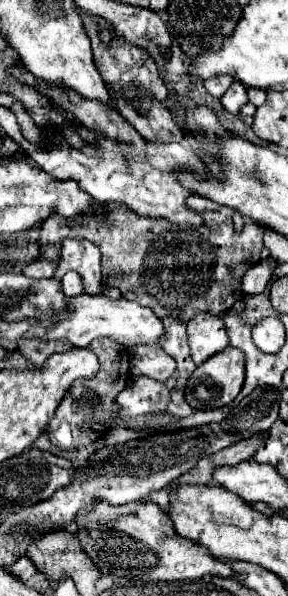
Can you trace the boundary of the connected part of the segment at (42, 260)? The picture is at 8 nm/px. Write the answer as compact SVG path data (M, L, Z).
M40 255L30 265L26 265L22 273L32 279L42 279L42 277L52 277L56 273L56 269L58 269L58 261L50 261L48 257Z

